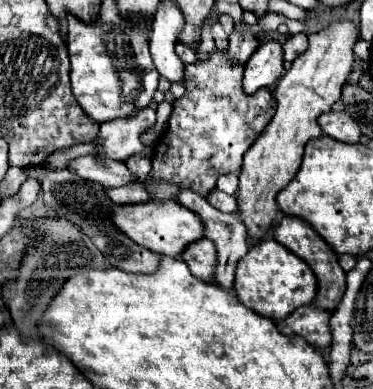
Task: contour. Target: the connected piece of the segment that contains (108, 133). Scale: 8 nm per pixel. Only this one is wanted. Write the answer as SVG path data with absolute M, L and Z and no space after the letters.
M147 107L135 116L101 124L99 136L95 140L95 144L101 146L97 156L109 160L127 160L133 154L151 156L153 150L141 142L141 132L155 124L156 114L153 108Z

